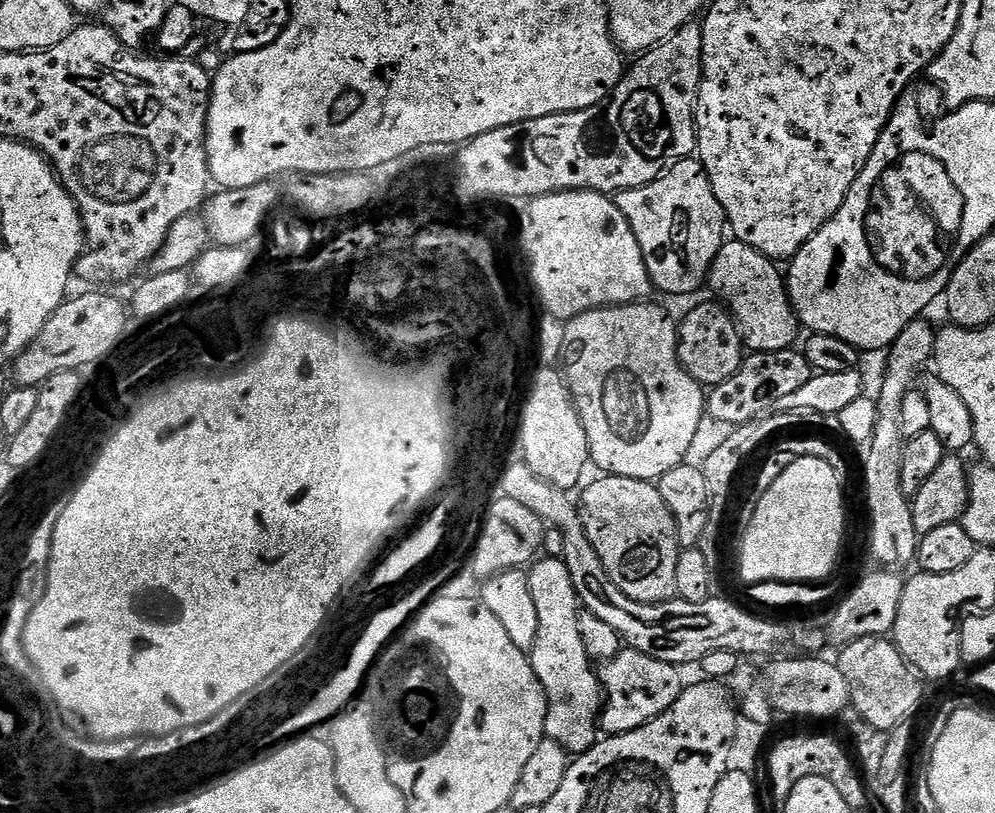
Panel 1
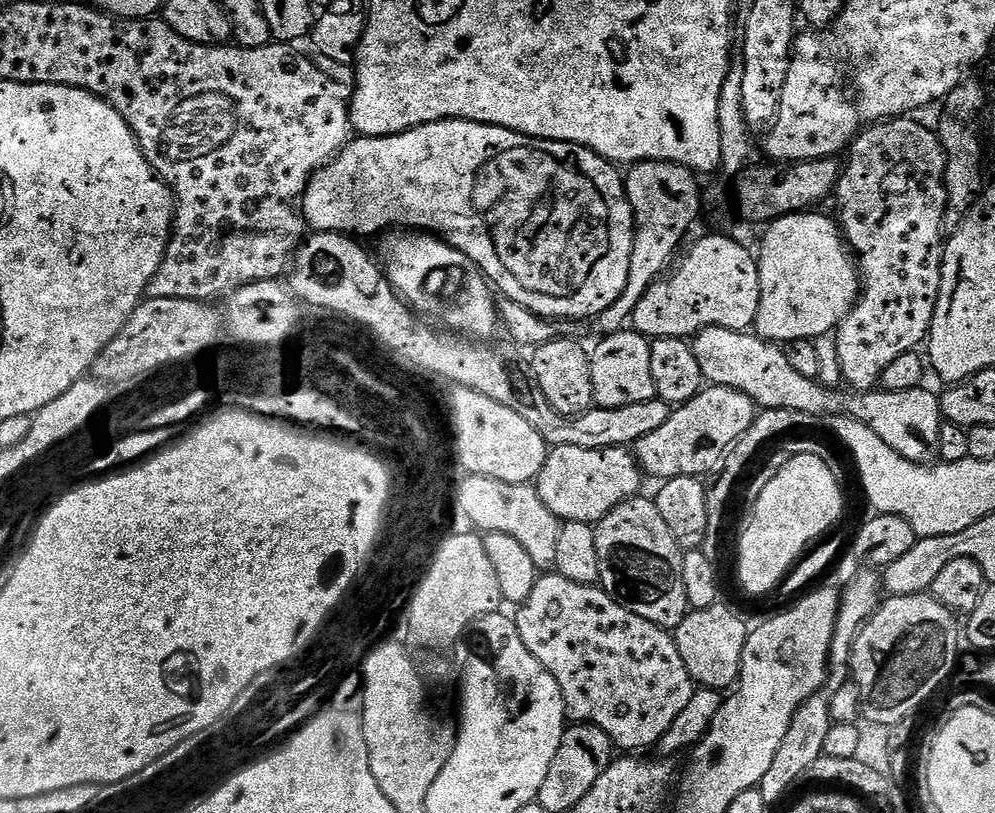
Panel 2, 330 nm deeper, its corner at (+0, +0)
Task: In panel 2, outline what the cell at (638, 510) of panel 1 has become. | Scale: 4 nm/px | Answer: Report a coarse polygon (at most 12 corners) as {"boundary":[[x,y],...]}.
{"boundary":[[655,499],[595,525],[599,587],[674,630],[684,552]]}

